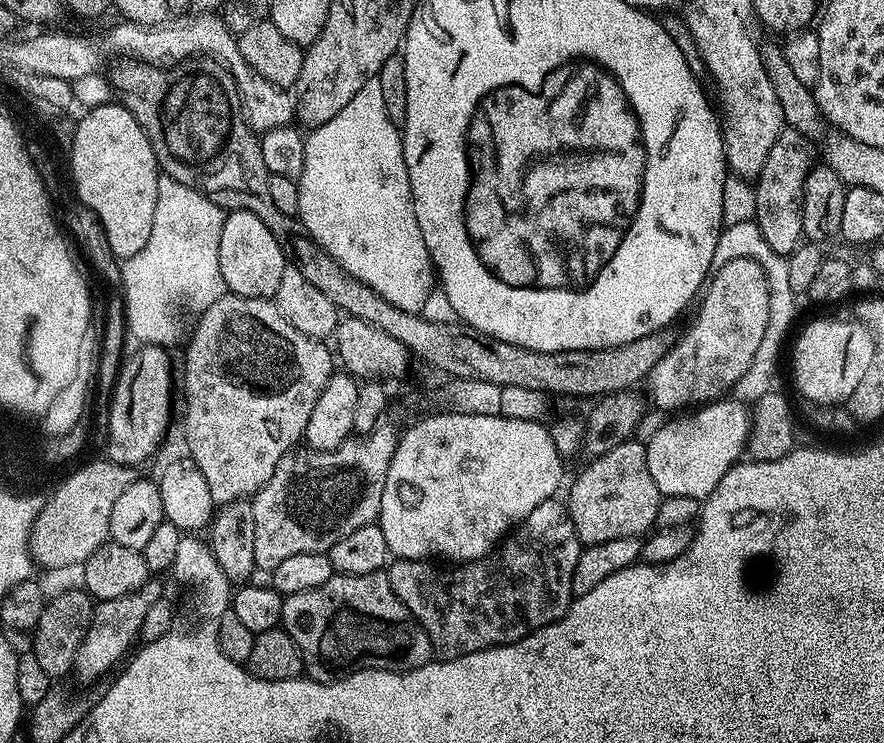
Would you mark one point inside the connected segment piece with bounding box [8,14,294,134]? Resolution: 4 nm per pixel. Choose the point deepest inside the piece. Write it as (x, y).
(63, 55)

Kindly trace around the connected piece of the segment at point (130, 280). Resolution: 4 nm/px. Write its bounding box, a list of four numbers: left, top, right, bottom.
[119,174,226,346]

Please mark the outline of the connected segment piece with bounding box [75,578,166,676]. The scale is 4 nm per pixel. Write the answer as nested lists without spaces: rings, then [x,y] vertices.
[[[150,578],[138,590],[130,594],[122,594],[122,598],[99,601],[93,607],[90,630],[86,630],[86,638],[82,638],[82,646],[78,646],[75,666],[77,673],[81,672],[84,676],[100,676],[116,663],[119,665],[129,655],[128,647],[141,635],[150,606],[165,595],[166,590],[156,580],[159,579]]]

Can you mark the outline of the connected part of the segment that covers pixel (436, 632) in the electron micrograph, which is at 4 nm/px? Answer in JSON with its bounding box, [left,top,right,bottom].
[386,498,582,660]

